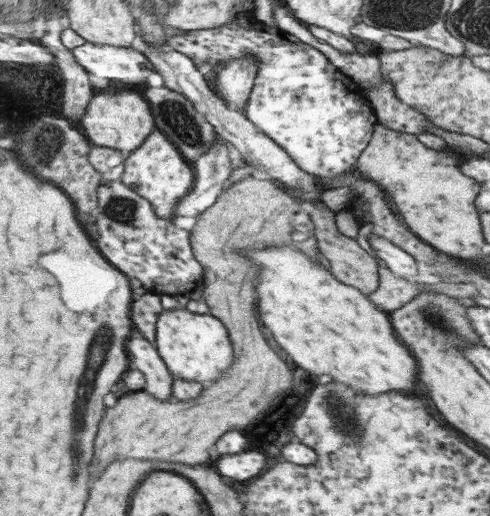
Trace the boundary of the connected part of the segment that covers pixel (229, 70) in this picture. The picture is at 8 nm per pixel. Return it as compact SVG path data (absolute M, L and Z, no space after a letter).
M250 56L230 58L216 70L216 85L213 85L212 89L222 101L231 101L236 106L236 111L244 112L256 69L258 64Z

